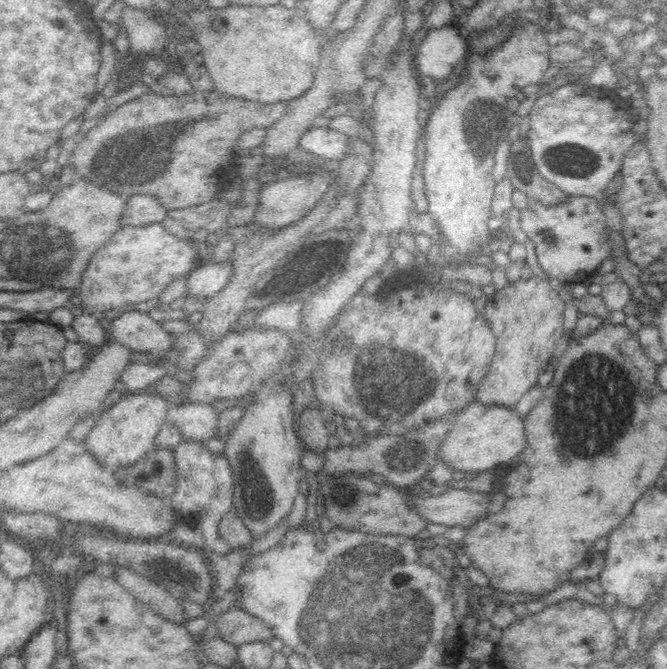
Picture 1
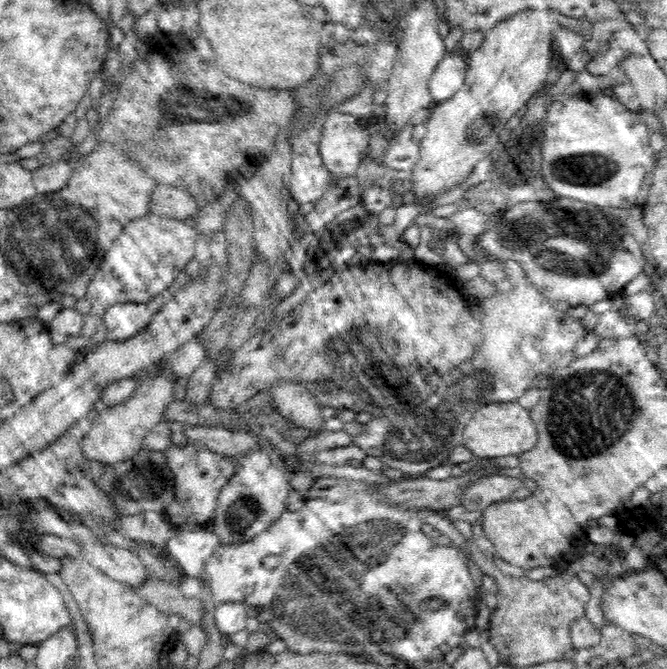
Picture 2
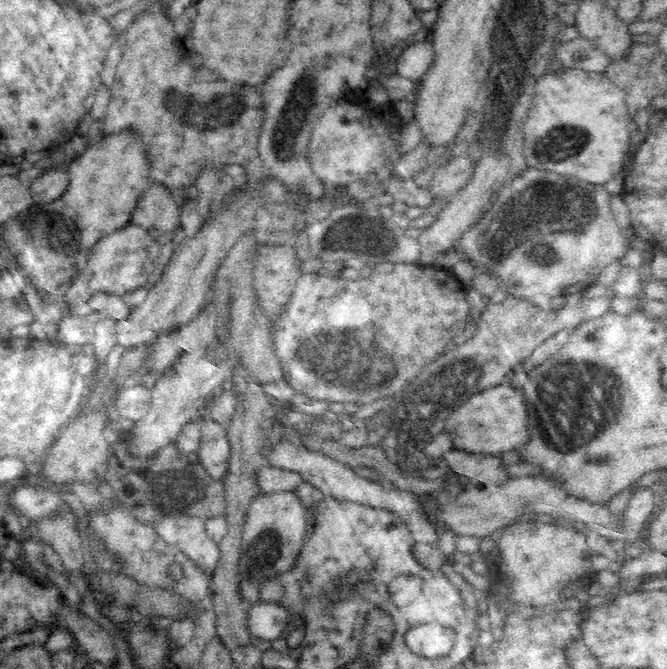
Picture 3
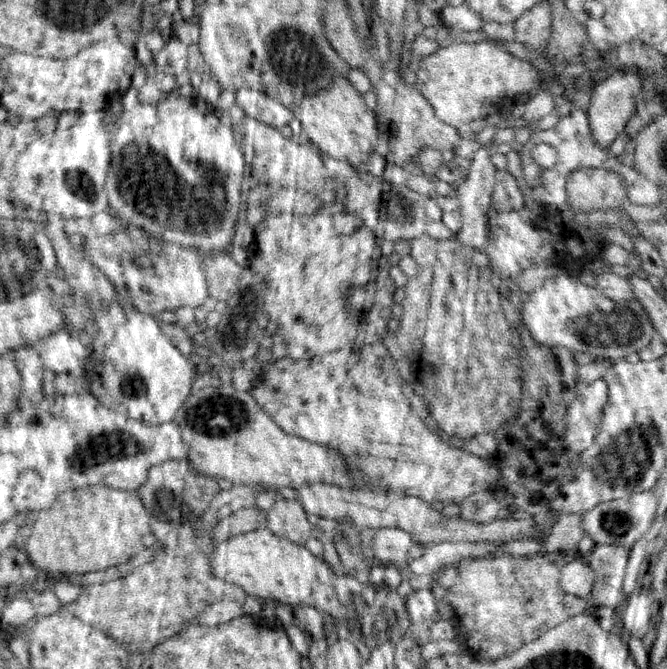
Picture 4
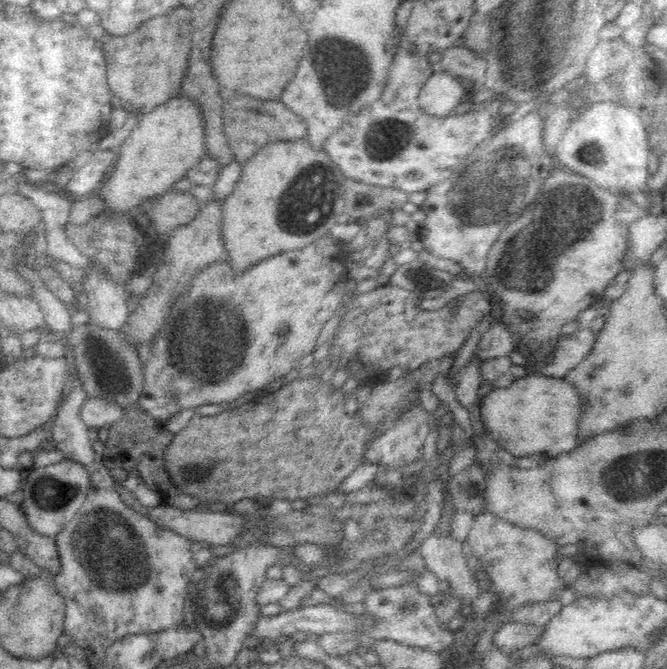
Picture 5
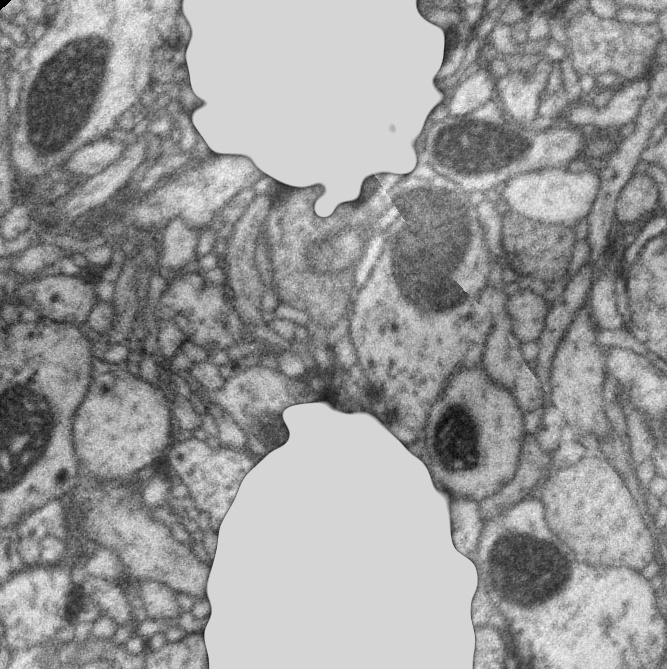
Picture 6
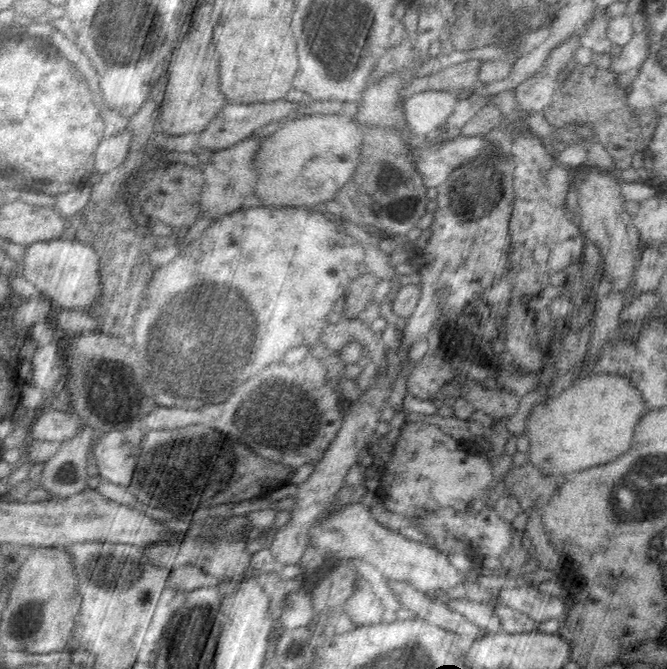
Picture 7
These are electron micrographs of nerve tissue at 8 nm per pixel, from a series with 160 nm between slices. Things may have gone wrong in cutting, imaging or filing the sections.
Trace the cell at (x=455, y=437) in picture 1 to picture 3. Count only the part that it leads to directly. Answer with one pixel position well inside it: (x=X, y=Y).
(x=494, y=422)

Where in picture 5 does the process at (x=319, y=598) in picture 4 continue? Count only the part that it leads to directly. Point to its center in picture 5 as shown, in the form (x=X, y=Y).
(x=170, y=139)

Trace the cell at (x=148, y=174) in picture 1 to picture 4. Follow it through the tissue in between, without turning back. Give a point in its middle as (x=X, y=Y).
(x=148, y=605)

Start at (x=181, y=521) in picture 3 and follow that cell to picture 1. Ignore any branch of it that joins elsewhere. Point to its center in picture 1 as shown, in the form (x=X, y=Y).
(x=364, y=609)

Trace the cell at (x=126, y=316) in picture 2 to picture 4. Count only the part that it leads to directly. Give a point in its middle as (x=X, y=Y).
(x=391, y=544)

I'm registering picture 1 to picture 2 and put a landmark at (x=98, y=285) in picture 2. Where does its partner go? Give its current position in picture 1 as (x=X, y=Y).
(x=89, y=289)

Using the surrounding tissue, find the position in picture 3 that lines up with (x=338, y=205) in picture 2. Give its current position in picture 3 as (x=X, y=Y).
(x=327, y=210)

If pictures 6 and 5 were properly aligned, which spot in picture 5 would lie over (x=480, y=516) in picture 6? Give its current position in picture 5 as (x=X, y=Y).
(x=339, y=127)

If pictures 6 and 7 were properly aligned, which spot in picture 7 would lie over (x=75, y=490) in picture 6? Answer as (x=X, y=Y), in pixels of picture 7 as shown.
(x=647, y=401)

